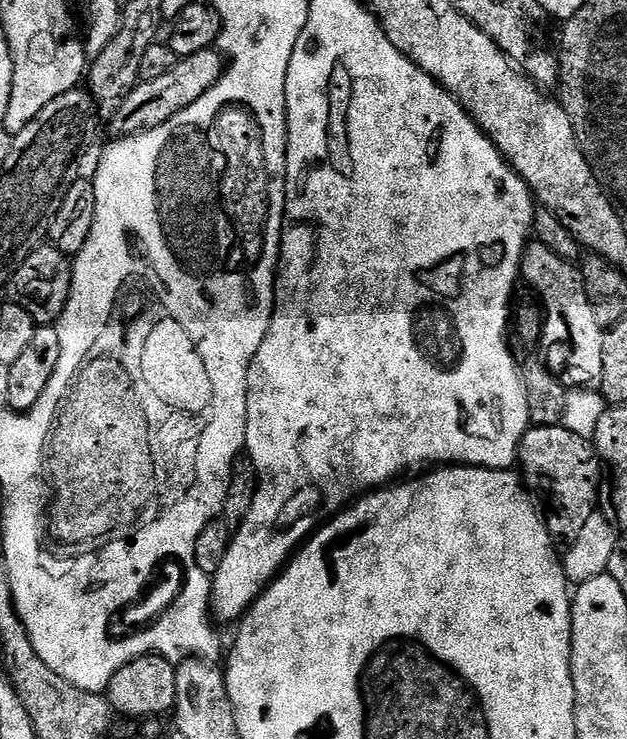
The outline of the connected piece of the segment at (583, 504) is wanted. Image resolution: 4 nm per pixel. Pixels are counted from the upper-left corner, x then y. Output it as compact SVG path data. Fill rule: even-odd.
M541 424L529 427L525 432L515 452L515 459L518 468L520 464L519 475L523 483L542 508L544 503L548 533L552 535L553 541L571 542L578 538L582 526L586 526L590 514L598 508L596 479L602 473L602 468L593 445L560 424Z

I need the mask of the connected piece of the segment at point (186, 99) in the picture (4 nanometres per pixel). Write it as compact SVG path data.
M215 47L202 50L198 54L177 59L174 70L153 80L141 80L136 89L126 99L120 101L116 112L107 121L113 137L139 136L142 132L149 132L166 122L170 122L186 106L198 102L206 90L210 90L224 77L226 60Z

